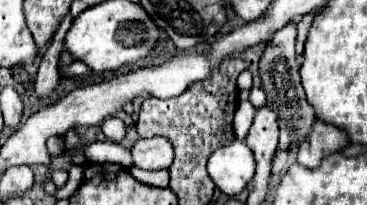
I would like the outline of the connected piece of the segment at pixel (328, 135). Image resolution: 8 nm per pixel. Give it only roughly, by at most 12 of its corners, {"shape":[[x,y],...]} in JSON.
{"shape":[[318,120],[300,144],[298,164],[318,168],[350,138],[338,126]]}

